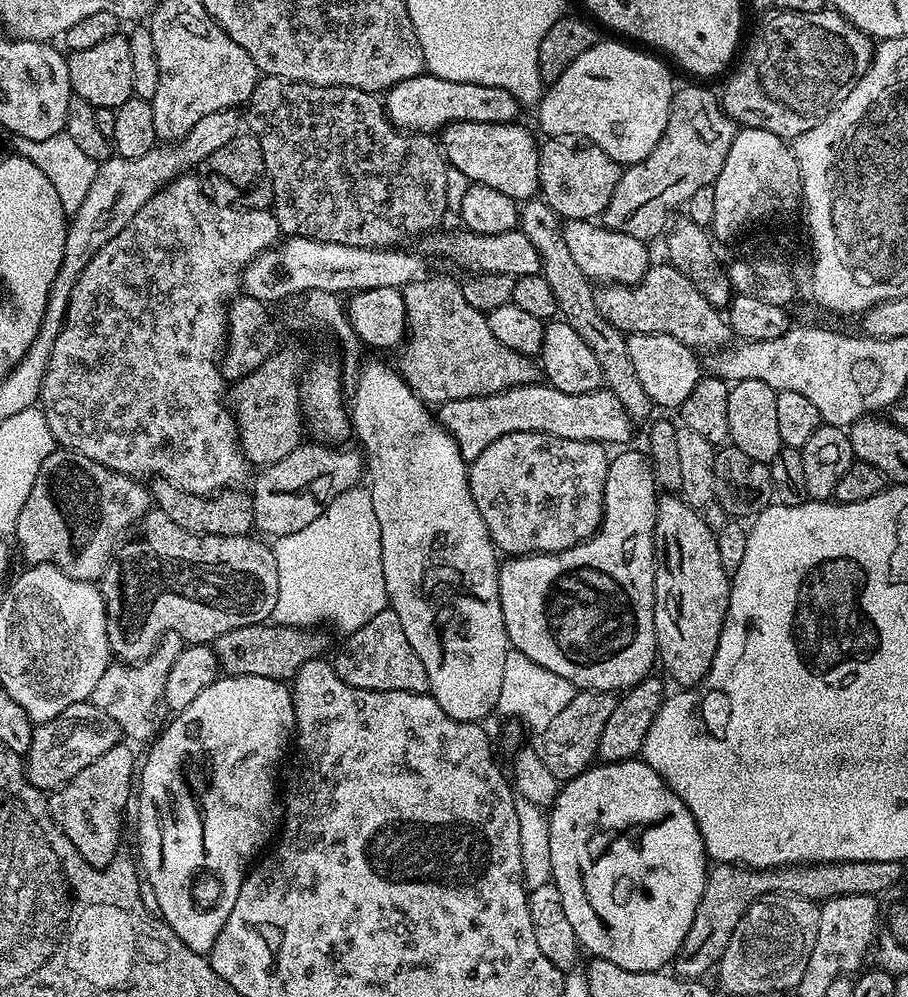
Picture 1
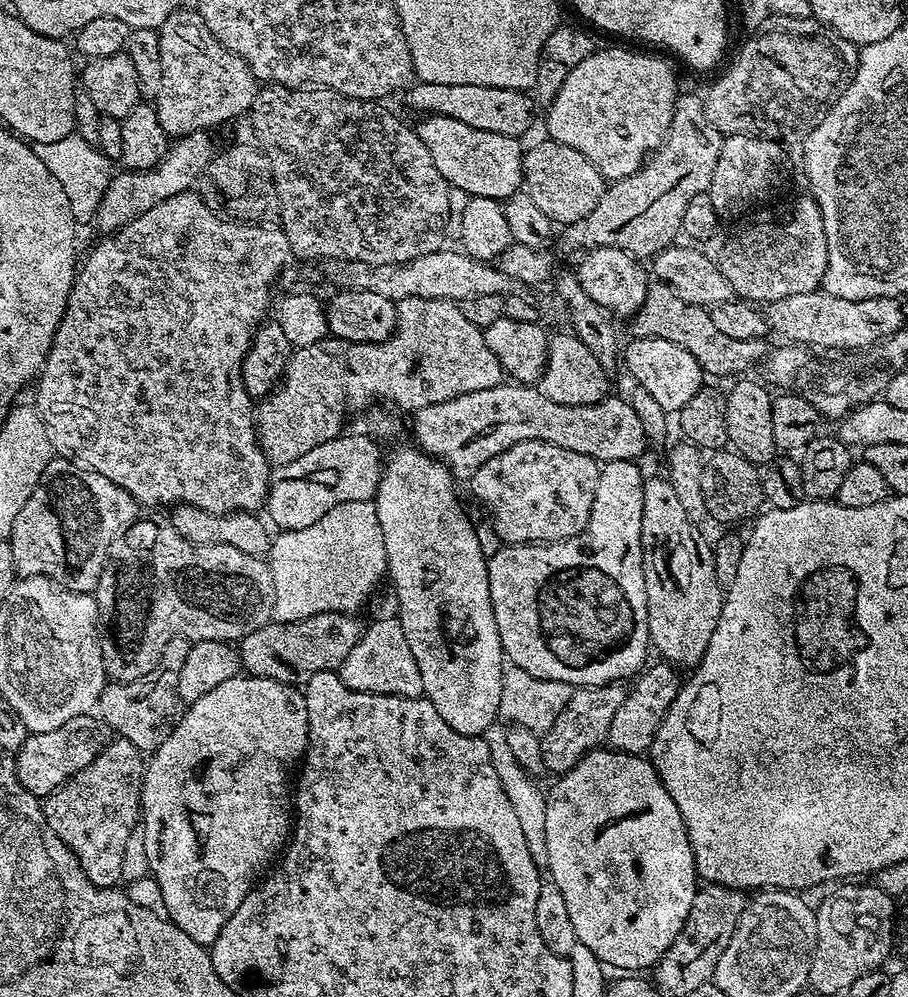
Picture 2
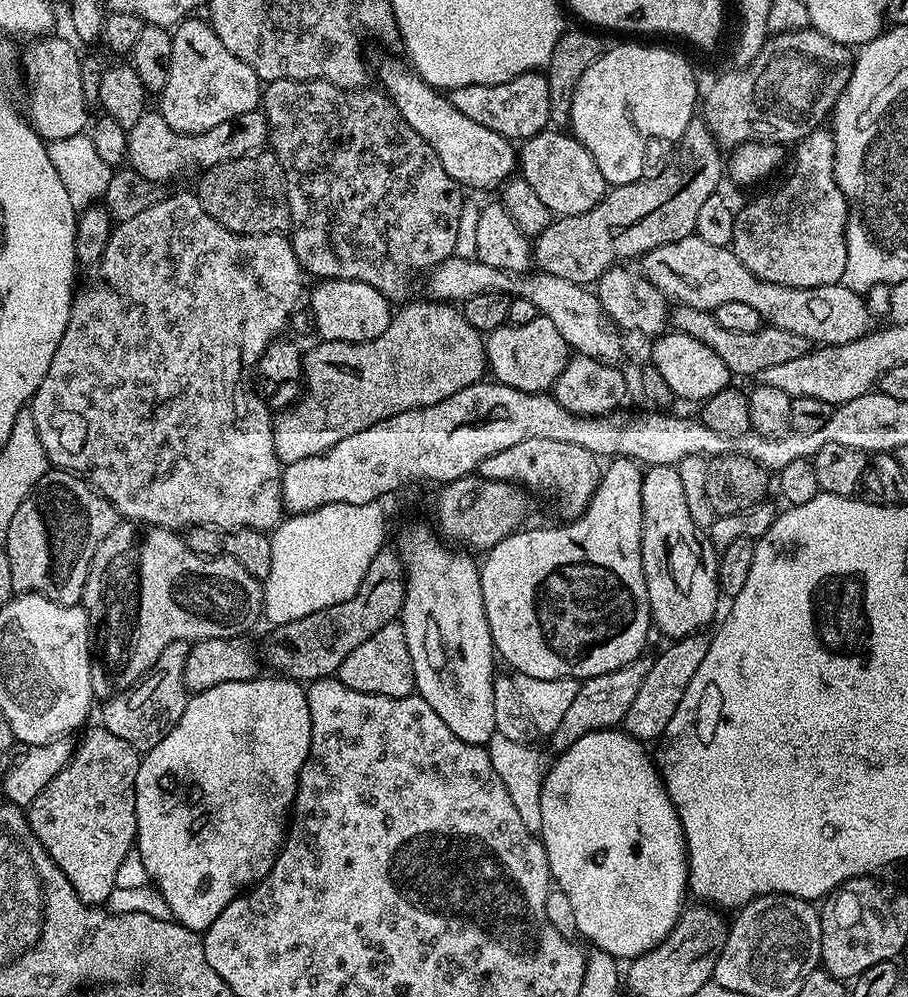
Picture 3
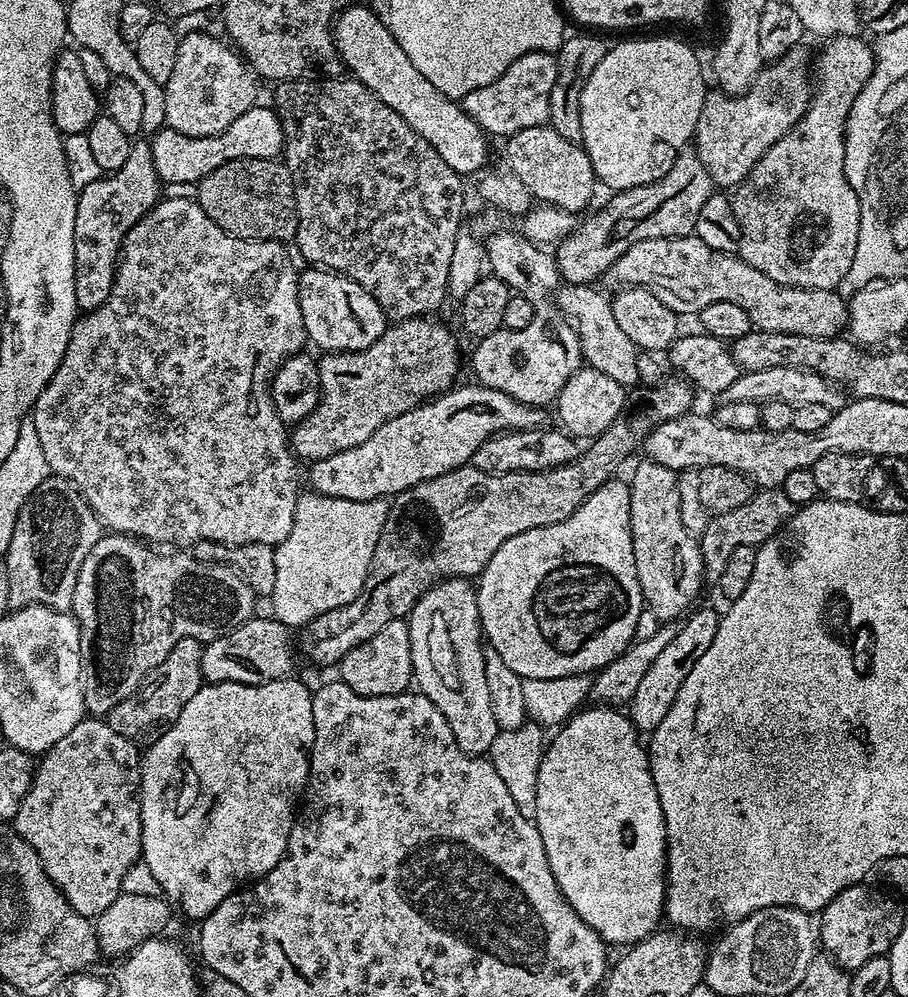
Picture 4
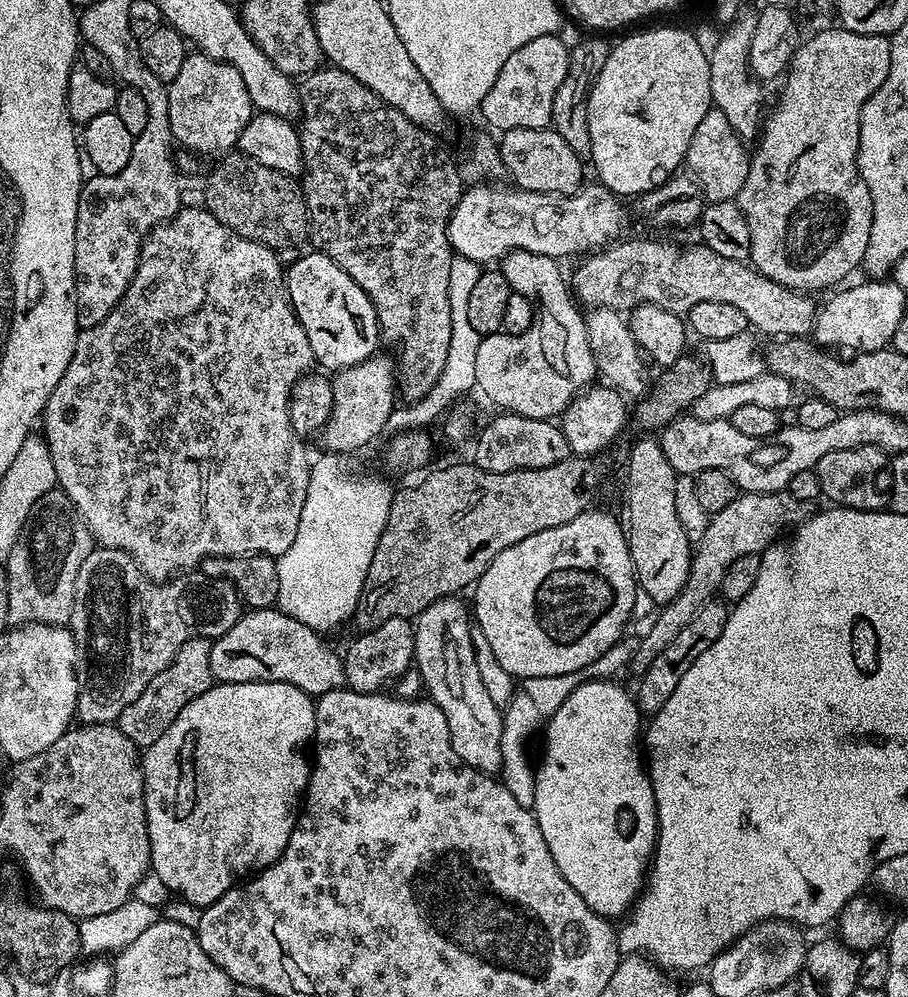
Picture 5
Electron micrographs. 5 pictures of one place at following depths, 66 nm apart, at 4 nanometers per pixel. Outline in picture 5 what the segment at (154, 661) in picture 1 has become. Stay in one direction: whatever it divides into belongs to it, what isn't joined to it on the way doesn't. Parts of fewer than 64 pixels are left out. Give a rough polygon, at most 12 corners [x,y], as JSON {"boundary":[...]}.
{"boundary":[[212,640],[176,645],[170,666],[122,710],[118,726],[147,750],[206,694]]}

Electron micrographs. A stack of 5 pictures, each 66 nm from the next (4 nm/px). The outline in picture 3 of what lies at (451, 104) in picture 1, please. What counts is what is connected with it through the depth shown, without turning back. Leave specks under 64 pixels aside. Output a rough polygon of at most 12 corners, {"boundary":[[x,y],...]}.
{"boundary":[[540,70],[454,88],[466,118],[513,142],[552,118]]}

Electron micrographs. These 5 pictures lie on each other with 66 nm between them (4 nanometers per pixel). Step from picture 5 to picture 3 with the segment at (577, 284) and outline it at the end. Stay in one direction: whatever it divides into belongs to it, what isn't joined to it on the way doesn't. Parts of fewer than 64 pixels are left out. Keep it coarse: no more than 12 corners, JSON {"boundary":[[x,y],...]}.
{"boundary":[[694,234],[643,253],[669,301],[746,302],[765,325],[816,346],[873,327],[861,293],[750,274],[731,247]]}

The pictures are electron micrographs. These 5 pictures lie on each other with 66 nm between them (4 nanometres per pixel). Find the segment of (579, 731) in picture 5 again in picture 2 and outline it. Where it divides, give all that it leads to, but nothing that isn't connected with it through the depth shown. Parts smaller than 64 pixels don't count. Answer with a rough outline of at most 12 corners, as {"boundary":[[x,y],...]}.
{"boundary":[[587,752],[546,792],[578,944],[655,969],[698,887],[651,759]]}

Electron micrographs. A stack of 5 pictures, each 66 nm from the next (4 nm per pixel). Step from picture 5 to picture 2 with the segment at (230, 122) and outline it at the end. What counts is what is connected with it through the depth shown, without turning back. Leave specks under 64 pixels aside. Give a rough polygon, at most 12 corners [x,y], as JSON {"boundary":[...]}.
{"boundary":[[195,10],[159,28],[162,130],[249,111],[258,81]]}

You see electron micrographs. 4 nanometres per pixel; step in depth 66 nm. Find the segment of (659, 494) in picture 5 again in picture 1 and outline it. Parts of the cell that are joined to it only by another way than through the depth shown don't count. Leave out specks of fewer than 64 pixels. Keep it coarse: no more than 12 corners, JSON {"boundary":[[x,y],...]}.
{"boundary":[[676,494],[656,501],[659,663],[695,686],[714,662],[730,573]]}

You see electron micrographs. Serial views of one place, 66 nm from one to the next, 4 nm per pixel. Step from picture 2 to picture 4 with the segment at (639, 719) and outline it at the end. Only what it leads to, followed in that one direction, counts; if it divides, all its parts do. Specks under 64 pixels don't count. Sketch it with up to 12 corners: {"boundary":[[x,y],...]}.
{"boundary":[[699,608],[646,670],[626,715],[650,734],[710,650],[721,613]]}

